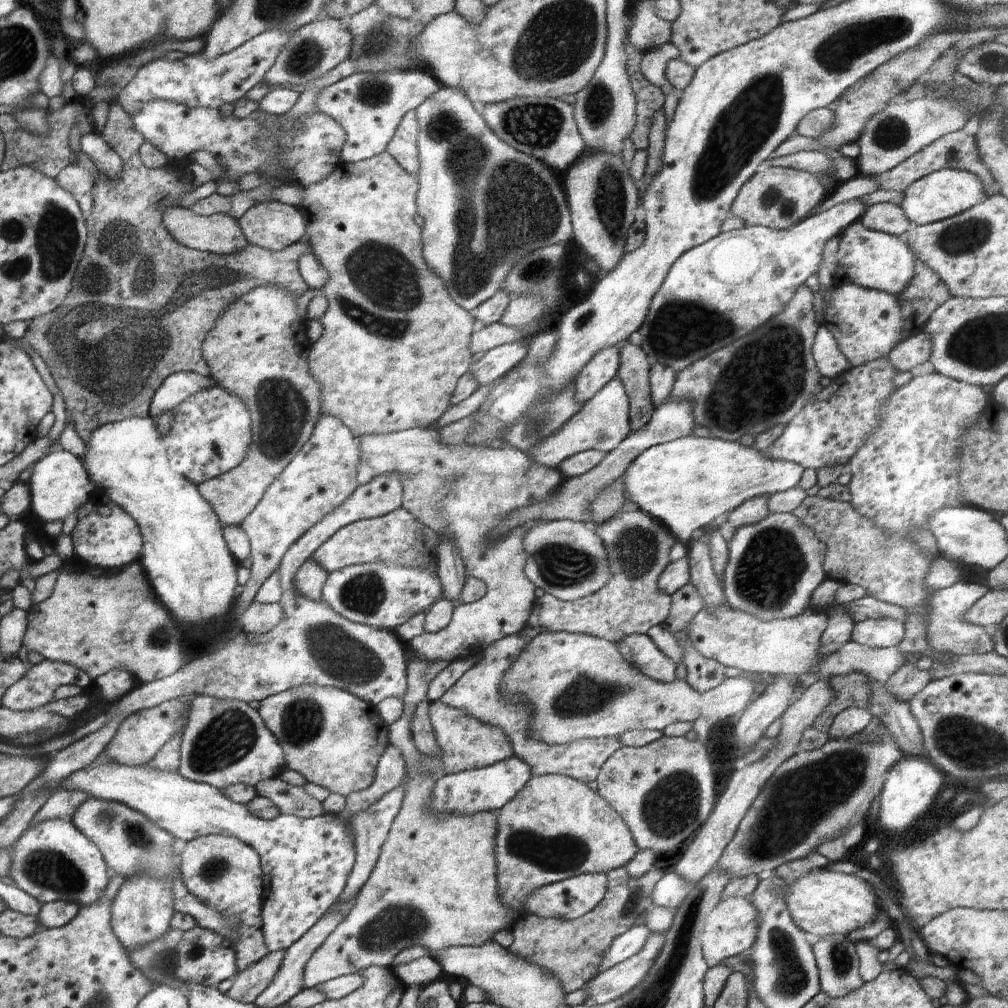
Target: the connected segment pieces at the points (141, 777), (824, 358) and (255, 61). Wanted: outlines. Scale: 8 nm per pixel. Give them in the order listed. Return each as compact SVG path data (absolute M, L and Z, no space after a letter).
M99 762L72 772L71 776L54 784L53 792L60 790L84 790L90 798L94 796L127 805L176 836L181 843L200 836L222 834L250 844L262 860L263 932L270 952L285 951L294 946L316 925L338 901L355 862L354 844L344 830L346 826L340 816L323 813L303 819L280 814L272 820L264 820L210 784L187 780L177 772L164 772L147 765Z
M823 325L817 330L812 353L822 377L836 379L852 368L840 352L836 338Z
M274 28L248 40L242 47L216 58L208 58L201 51L198 54L185 55L180 60L169 60L165 57L152 60L141 66L134 78L119 90L116 102L128 114L140 112L150 100L168 100L187 105L188 108L212 108L219 112L224 104L235 104L260 83L294 32L294 28L284 32Z

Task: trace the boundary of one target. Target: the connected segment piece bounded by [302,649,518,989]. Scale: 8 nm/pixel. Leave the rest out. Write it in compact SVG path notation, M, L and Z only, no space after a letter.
M410 650L407 652L407 690L404 696L404 710L400 719L385 727L388 732L389 745L396 746L405 762L406 777L404 780L404 797L398 815L393 821L391 830L384 842L378 862L368 882L357 894L350 912L324 943L310 956L305 965L302 984L304 989L314 988L322 982L339 978L343 975L362 973L368 966L382 966L390 969L394 958L400 950L412 946L424 946L430 954L435 954L442 948L452 946L482 946L488 940L493 940L496 933L510 929L518 914L508 908L504 900L500 900L498 885L498 810L490 812L474 812L474 814L448 814L448 816L430 816L426 804L430 802L432 780L422 764L422 754L414 744L410 734L410 724L414 718L414 708L418 702L426 700L428 684L434 680L438 672L448 666L448 662L426 660L416 656Z

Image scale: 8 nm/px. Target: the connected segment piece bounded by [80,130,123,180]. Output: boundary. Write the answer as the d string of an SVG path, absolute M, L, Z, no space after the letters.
M93 130L81 138L82 152L88 154L94 161L95 171L102 170L110 180L118 180L122 172L122 160L112 148L104 142L101 134Z

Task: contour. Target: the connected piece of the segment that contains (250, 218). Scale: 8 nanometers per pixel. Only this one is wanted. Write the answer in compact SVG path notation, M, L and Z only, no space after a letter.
M260 202L238 219L249 244L282 250L298 243L304 234L304 220L294 206L278 202Z

